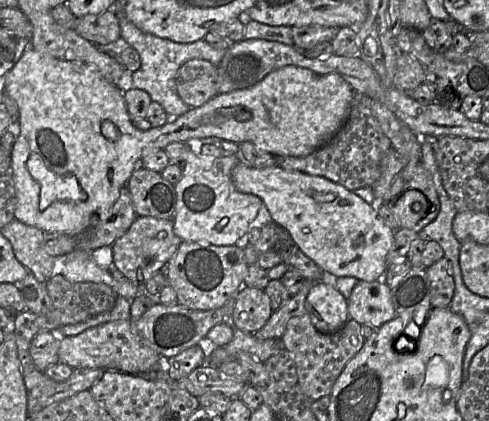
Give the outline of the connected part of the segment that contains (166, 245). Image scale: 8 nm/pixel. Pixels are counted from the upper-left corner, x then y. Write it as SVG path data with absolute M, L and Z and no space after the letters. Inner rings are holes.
M137 216L127 232L111 246L113 267L137 286L143 286L159 270L166 268L181 242L171 220Z

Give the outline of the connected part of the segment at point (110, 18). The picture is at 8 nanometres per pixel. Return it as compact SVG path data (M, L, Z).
M111 9L75 18L75 31L95 45L111 44L120 37L119 19Z

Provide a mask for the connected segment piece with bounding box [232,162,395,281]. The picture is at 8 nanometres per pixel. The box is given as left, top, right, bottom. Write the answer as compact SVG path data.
M239 162L233 169L232 180L238 191L262 199L273 221L288 230L298 249L319 265L329 278L382 280L387 269L387 257L394 243L395 231L379 216L379 207L372 206L353 191L322 176L287 171L278 166L258 169Z

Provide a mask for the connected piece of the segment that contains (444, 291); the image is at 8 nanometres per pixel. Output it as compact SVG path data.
M443 257L426 268L431 283L431 307L449 307L455 290L451 262Z

